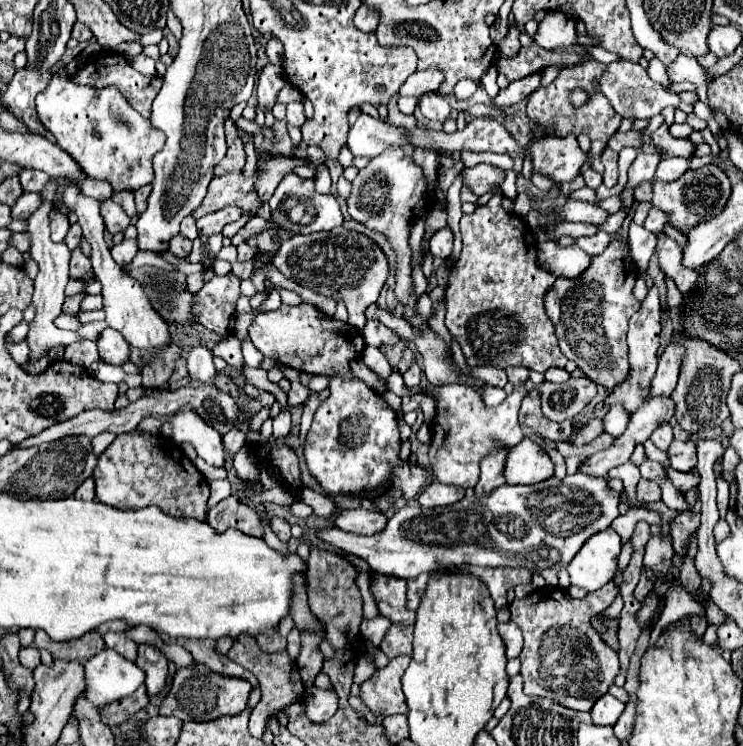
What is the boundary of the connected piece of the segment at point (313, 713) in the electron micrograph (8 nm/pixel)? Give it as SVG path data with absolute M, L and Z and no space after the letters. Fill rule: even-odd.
M313 685L311 689L307 689L303 701L307 707L307 717L313 723L325 723L337 711L337 695L333 689L319 689Z

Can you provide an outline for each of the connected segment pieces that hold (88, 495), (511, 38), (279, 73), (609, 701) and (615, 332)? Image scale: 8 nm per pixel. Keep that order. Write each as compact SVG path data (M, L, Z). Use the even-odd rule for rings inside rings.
M87 479L87 481L73 493L73 497L85 499L85 501L93 501L93 499L95 499L95 483L93 483L93 479Z
M513 25L513 27L509 27L507 37L501 41L499 51L505 57L515 57L519 53L519 49L521 49L521 45L519 45L519 29L517 29L517 25Z
M267 65L261 75L259 75L259 83L257 83L257 101L263 113L271 111L275 101L277 101L277 93L283 89L283 85L287 83L285 73L279 65Z
M603 695L591 709L591 717L593 717L593 725L605 725L605 727L613 727L617 723L617 719L621 717L625 705L615 699L613 695Z
M611 235L611 243L605 249L603 255L593 257L589 269L579 277L579 279L563 279L559 277L555 285L549 289L545 295L545 307L547 315L555 323L557 329L557 339L559 339L559 349L561 353L569 359L575 361L579 371L595 381L597 385L603 385L609 393L613 393L613 387L625 381L629 375L629 359L627 359L627 321L629 317L639 309L639 301L633 297L633 285L637 275L637 265L631 261L629 247L617 239L617 235Z

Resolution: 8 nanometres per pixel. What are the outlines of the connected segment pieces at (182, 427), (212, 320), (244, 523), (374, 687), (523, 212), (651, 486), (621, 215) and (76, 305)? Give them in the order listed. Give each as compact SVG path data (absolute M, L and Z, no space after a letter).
M179 411L163 423L161 433L175 443L193 443L197 455L213 467L225 467L221 435L193 411Z
M233 273L225 277L215 275L193 297L193 321L209 331L227 335L239 295L239 279Z
M227 497L219 501L215 507L211 507L207 513L207 523L217 533L227 531L229 527L253 537L263 537L265 533L259 513L249 505L243 505L237 497Z
M401 655L387 663L387 667L377 669L363 685L361 699L373 711L373 715L393 715L407 713L405 695L401 691L401 677L409 665L411 657Z
M527 192L519 193L517 199L518 200L515 201L513 213L524 218L530 211L530 200L528 199Z
M641 479L639 485L637 485L637 499L639 501L645 501L645 503L653 503L653 501L659 501L661 499L661 489L655 481L647 481L647 479Z
M623 209L617 213L610 214L607 221L603 225L597 226L597 228L609 234L616 233L622 226L624 219L629 217L629 213L631 213L631 209Z
M83 291L71 297L66 297L65 302L63 304L62 312L64 314L76 314L77 311L80 310L80 303L81 301L87 296L88 294Z

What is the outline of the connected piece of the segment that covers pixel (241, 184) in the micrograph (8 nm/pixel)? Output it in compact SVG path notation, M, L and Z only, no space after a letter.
M257 169L251 177L245 177L243 171L225 173L221 177L215 177L209 183L209 191L207 191L201 207L197 207L193 211L193 217L199 219L199 217L203 217L207 213L215 213L217 209L227 207L227 205L239 205L241 213L249 213L253 217L263 203L257 195L255 179L257 179Z

